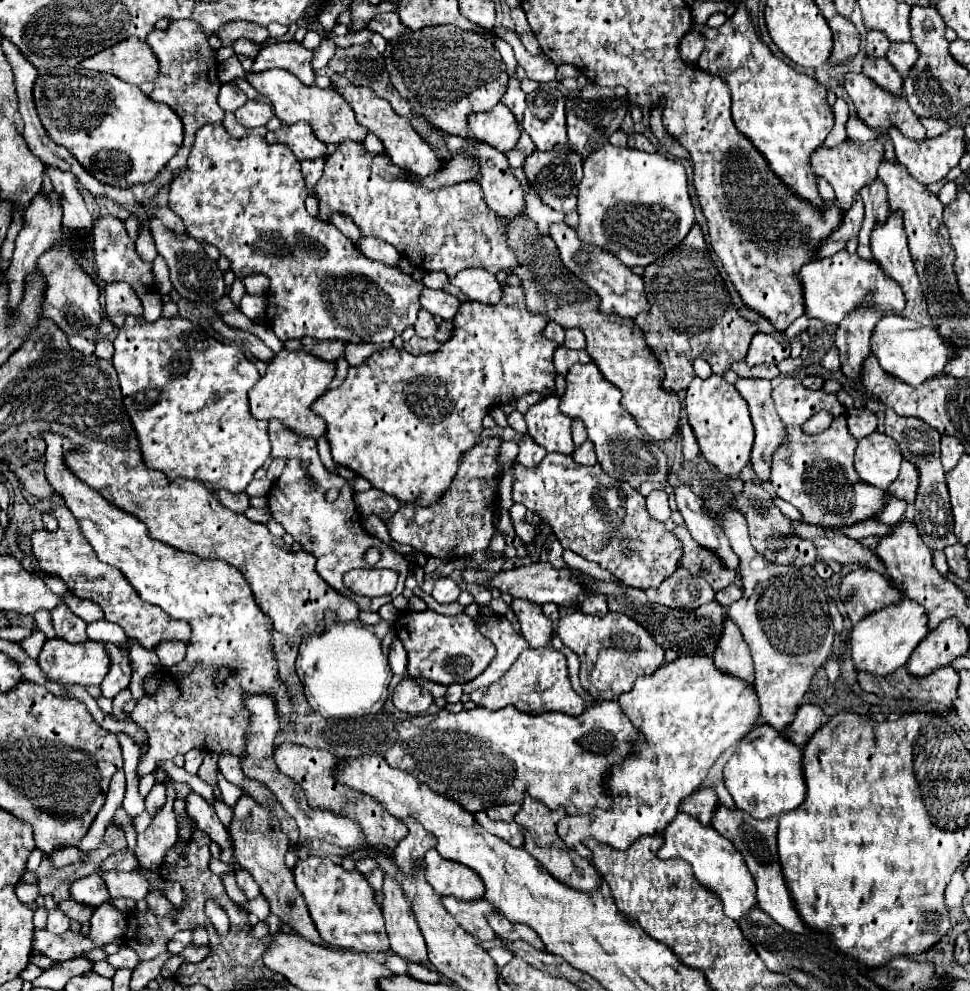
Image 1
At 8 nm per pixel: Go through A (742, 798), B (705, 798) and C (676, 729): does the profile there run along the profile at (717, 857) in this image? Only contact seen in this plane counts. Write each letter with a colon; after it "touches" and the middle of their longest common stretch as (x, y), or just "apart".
A: apart
B: touches (694, 818)
C: touches (670, 822)

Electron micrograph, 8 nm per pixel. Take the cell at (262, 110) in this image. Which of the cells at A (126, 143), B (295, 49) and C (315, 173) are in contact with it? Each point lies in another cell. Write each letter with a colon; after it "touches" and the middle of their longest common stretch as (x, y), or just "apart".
A: apart
B: apart
C: apart

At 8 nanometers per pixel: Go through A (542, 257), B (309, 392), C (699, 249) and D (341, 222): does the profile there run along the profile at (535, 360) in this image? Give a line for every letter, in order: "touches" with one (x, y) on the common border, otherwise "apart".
A: touches (538, 313)
B: touches (318, 414)
C: apart
D: apart

